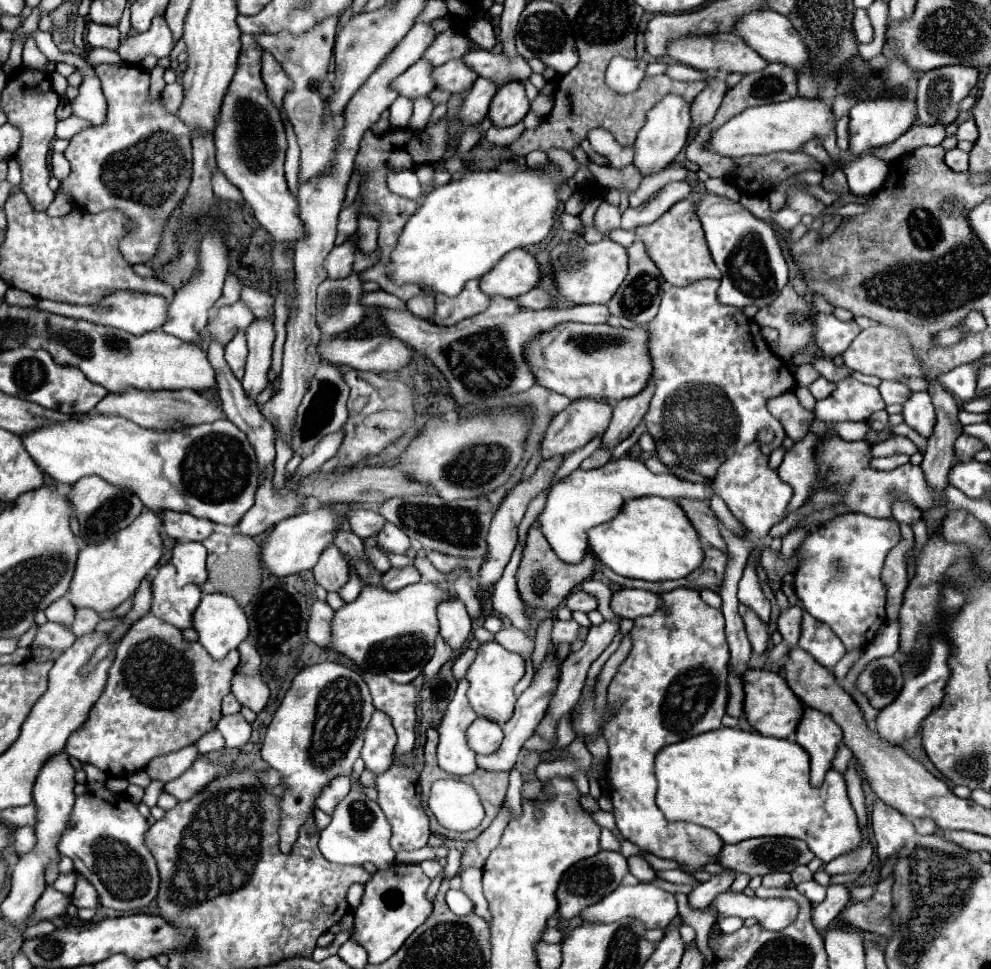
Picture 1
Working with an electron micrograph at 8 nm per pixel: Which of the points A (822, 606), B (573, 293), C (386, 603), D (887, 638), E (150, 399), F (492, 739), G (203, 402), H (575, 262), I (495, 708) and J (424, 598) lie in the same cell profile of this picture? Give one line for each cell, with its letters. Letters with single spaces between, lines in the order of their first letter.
A
B H
C J
D
E G
F
I

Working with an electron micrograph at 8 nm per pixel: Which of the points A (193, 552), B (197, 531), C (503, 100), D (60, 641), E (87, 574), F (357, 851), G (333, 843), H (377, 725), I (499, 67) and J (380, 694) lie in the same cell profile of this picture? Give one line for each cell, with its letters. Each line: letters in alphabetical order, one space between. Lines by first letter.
A
B
C
D
E
F G
H
I
J

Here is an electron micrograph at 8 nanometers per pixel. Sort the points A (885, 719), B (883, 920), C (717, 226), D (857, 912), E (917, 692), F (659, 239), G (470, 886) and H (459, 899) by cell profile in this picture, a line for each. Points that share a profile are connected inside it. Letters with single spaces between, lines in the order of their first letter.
A E
B D
C
F
G
H

